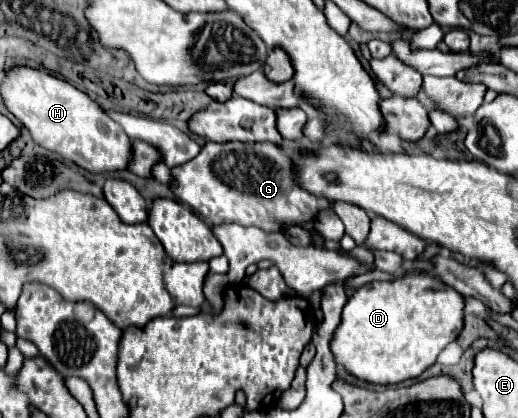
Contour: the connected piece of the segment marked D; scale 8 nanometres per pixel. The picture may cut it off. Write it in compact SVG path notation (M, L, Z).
M427 272L393 282L367 282L343 306L339 328L331 338L331 352L337 366L369 384L387 386L417 378L459 336L463 308L463 296Z

